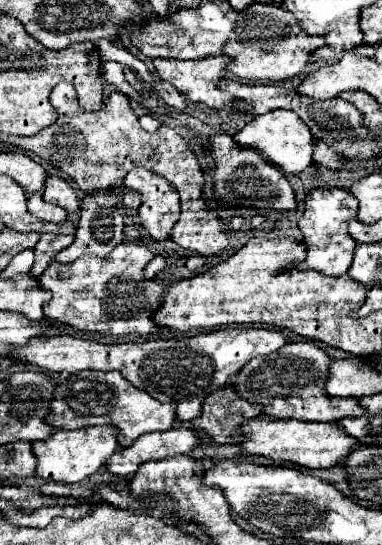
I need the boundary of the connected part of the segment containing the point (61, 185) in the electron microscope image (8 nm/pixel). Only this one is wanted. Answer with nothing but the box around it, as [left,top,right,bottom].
[42,175,80,215]

